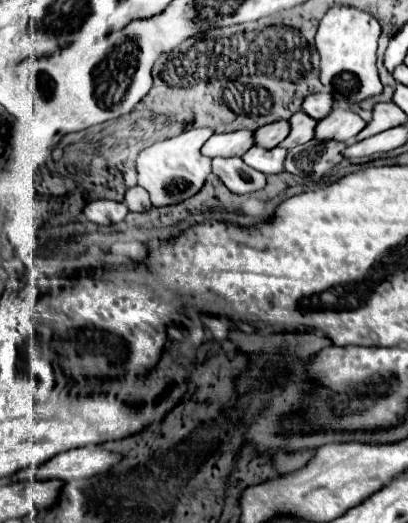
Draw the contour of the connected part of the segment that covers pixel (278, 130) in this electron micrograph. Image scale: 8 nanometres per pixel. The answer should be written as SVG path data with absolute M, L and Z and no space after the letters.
M289 121L269 123L255 131L255 145L263 149L273 149L287 137L287 131L289 131Z

